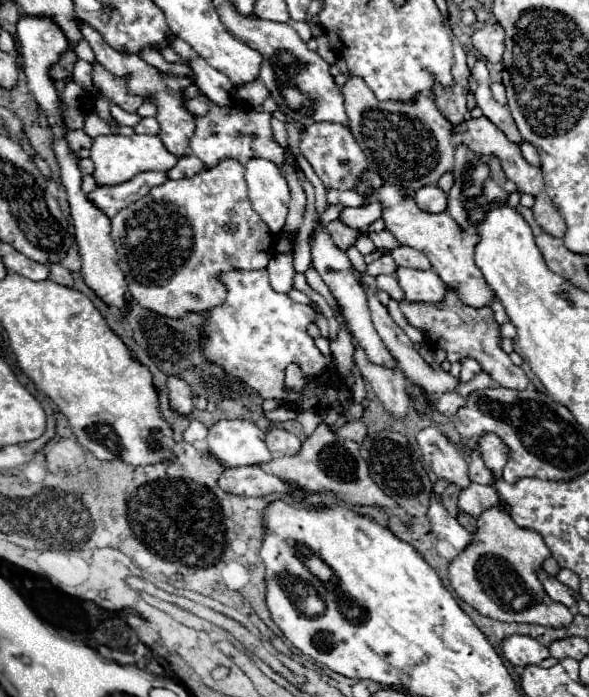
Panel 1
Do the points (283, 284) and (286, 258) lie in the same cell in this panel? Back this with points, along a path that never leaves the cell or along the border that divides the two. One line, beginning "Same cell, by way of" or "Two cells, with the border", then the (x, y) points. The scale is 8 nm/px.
Same cell, by way of (288, 271)

